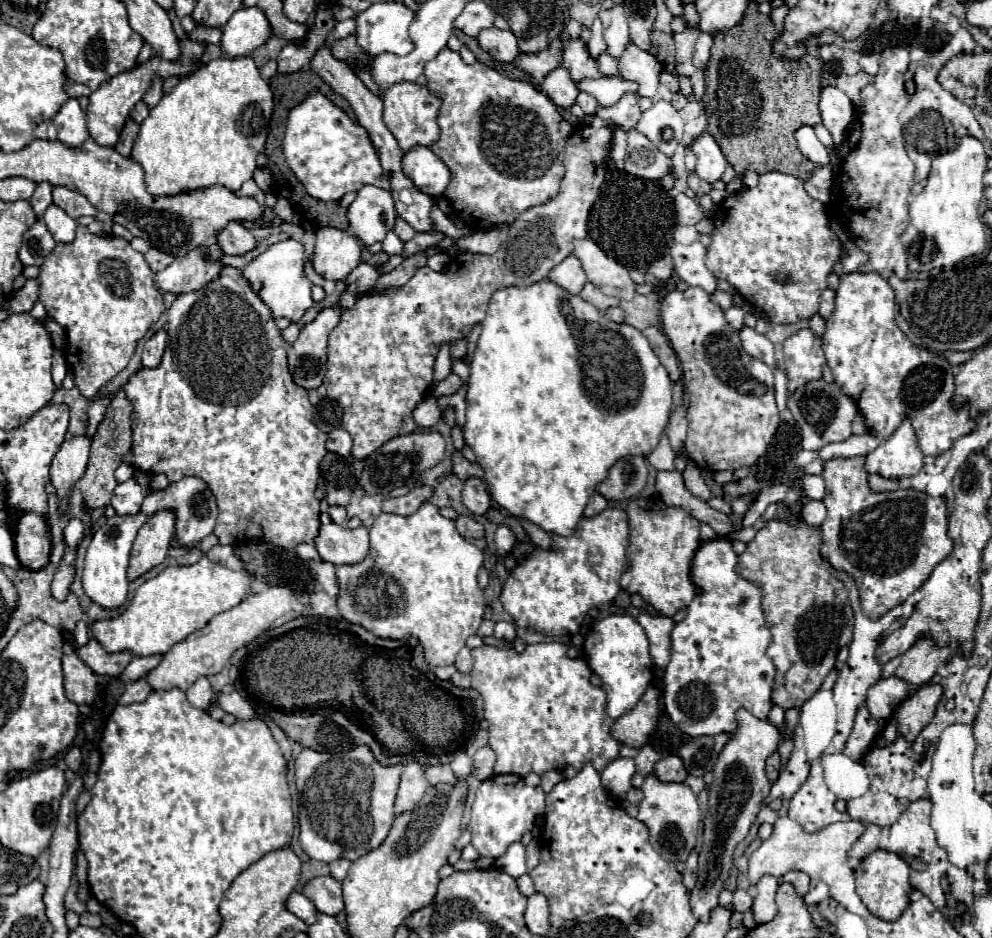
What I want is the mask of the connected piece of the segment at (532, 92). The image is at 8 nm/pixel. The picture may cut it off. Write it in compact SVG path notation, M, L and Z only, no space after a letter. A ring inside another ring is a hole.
M448 47L426 63L424 75L428 87L442 97L438 115L442 133L430 149L452 173L444 197L472 231L514 223L520 213L548 203L558 193L566 139L558 129L562 115L548 95L480 61L468 65Z

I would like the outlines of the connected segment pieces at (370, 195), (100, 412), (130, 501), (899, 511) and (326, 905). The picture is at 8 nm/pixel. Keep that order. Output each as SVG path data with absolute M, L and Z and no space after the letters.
M364 185L358 191L354 203L348 207L346 217L352 233L364 245L384 241L386 233L394 229L396 221L396 209L390 191L374 185Z
M106 395L106 397L102 397L102 399L94 399L92 401L92 405L90 405L90 409L88 409L88 425L86 425L86 429L84 429L84 435L88 435L88 437L94 437L94 433L96 433L96 427L100 425L100 421L104 419L104 415L106 415L106 411L108 411L108 403L112 401L112 397L114 395Z
M128 479L128 481L116 485L114 495L112 495L112 507L116 509L118 515L138 513L142 499L144 499L142 487L136 483L136 479Z
M864 457L854 459L830 459L824 465L826 495L824 505L828 507L828 517L822 523L824 551L832 567L850 573L860 591L862 611L870 619L886 615L890 609L904 603L932 573L932 569L950 555L952 539L948 537L948 511L944 497L930 497L914 489L896 489L890 493L874 493L866 479L868 473L862 469Z
M314 877L302 887L302 895L306 895L318 911L326 915L336 915L344 911L344 899L342 899L342 883L334 877Z

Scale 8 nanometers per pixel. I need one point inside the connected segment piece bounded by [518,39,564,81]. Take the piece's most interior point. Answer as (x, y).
(538, 65)

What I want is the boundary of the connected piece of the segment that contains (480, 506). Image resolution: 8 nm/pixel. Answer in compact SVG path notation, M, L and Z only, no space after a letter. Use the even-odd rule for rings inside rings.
M468 477L464 481L462 489L462 501L474 515L484 515L490 509L490 495L486 491L486 485L478 477Z

